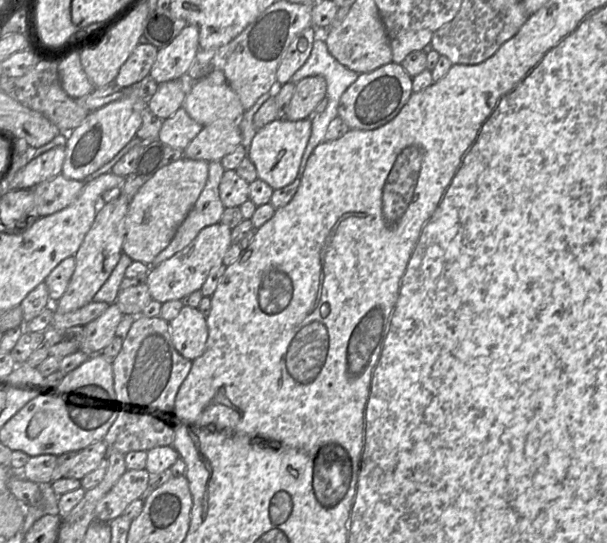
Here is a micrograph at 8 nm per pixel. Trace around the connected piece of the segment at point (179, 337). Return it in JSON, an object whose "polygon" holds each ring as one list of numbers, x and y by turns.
{"polygon":[[183,305,179,314,170,321,170,332,175,348,186,358,195,360,207,346,207,318,198,308]]}

